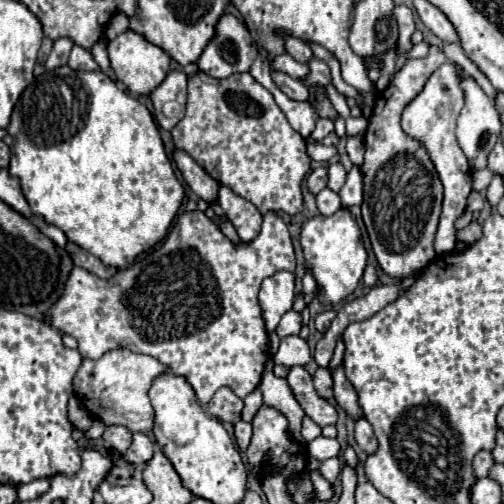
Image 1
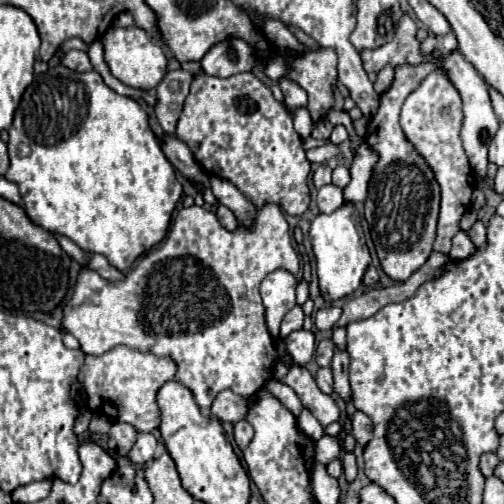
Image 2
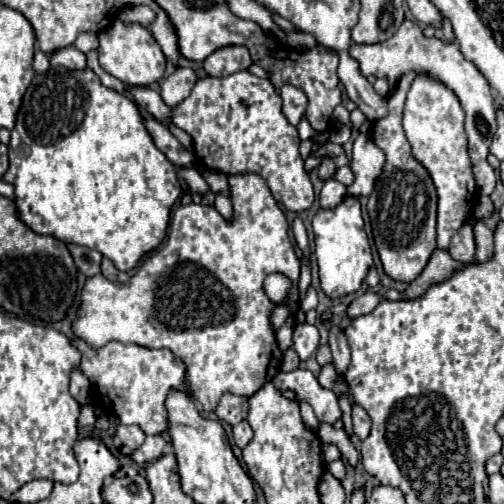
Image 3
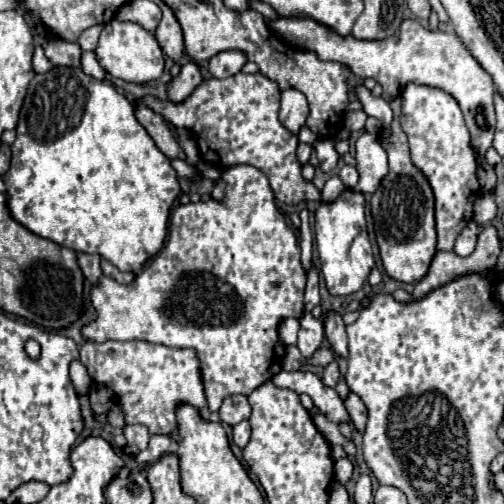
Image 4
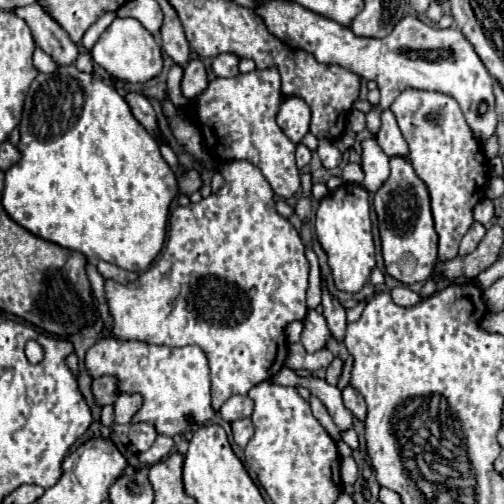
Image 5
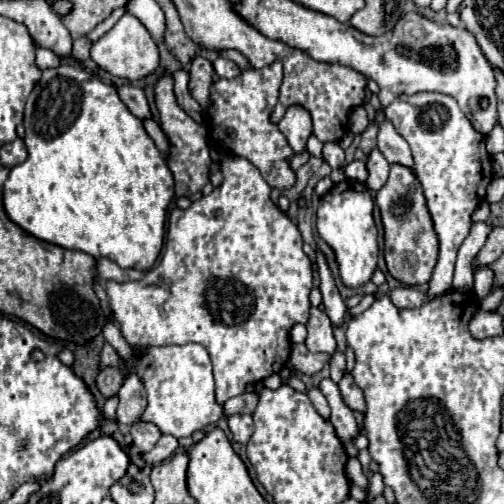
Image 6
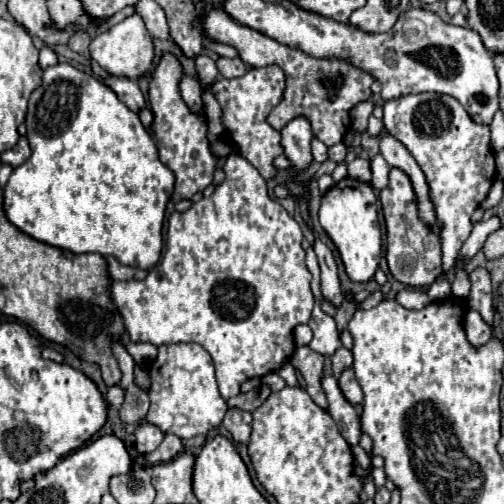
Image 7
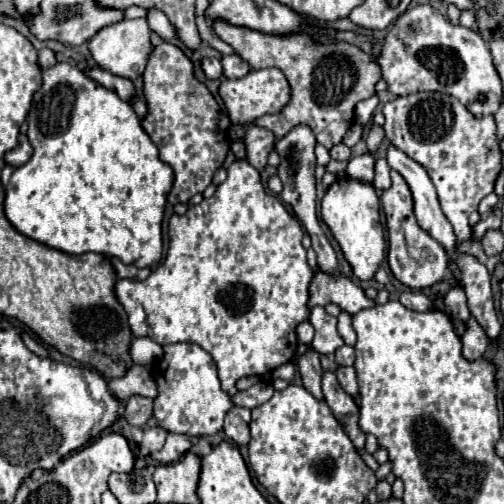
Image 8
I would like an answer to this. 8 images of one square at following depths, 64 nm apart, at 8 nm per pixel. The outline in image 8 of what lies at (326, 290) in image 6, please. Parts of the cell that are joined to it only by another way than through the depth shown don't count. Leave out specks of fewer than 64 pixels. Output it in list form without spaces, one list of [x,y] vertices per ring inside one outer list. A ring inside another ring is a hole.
[[[298,124],[296,128],[292,128],[292,132],[288,132],[286,136],[282,136],[276,142],[276,152],[280,154],[282,162],[278,166],[278,176],[284,184],[284,190],[280,194],[280,198],[292,206],[294,214],[298,216],[298,220],[302,222],[302,226],[306,228],[306,232],[312,238],[312,248],[318,254],[318,266],[324,274],[338,274],[338,260],[336,254],[330,246],[330,242],[326,240],[318,218],[316,218],[316,178],[314,178],[314,168],[316,168],[316,156],[314,156],[314,146],[316,146],[316,138],[312,134],[312,130],[304,124]]]

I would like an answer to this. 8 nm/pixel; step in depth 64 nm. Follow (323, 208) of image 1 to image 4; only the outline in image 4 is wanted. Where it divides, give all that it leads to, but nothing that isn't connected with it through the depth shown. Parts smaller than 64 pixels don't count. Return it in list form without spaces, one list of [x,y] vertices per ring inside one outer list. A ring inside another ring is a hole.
[[[330,176],[330,180],[324,184],[322,188],[322,202],[328,202],[328,200],[336,200],[336,196],[340,196],[340,192],[344,192],[344,184],[338,176]]]

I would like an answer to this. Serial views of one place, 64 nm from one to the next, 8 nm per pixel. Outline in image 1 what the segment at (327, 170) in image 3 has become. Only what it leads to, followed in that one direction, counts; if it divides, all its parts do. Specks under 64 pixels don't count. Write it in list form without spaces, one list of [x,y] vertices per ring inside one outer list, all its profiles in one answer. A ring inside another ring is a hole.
[[[320,166],[320,168],[312,170],[312,174],[308,176],[308,190],[312,194],[318,194],[324,188],[326,188],[326,168]]]

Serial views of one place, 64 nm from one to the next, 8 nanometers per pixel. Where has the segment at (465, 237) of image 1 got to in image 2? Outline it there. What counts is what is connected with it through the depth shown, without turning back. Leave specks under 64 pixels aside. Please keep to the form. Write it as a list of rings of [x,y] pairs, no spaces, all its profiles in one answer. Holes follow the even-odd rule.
[[[478,220],[478,222],[474,222],[472,224],[472,228],[466,232],[468,234],[468,238],[474,242],[474,246],[476,248],[482,248],[482,246],[486,246],[486,226]]]

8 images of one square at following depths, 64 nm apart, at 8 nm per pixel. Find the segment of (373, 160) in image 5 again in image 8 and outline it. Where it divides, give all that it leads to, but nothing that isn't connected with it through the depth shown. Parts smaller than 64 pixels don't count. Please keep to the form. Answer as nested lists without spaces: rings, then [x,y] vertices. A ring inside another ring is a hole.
[[[378,158],[374,164],[374,170],[376,170],[376,176],[374,176],[372,186],[376,190],[386,190],[390,186],[390,166],[388,166],[386,158]]]

